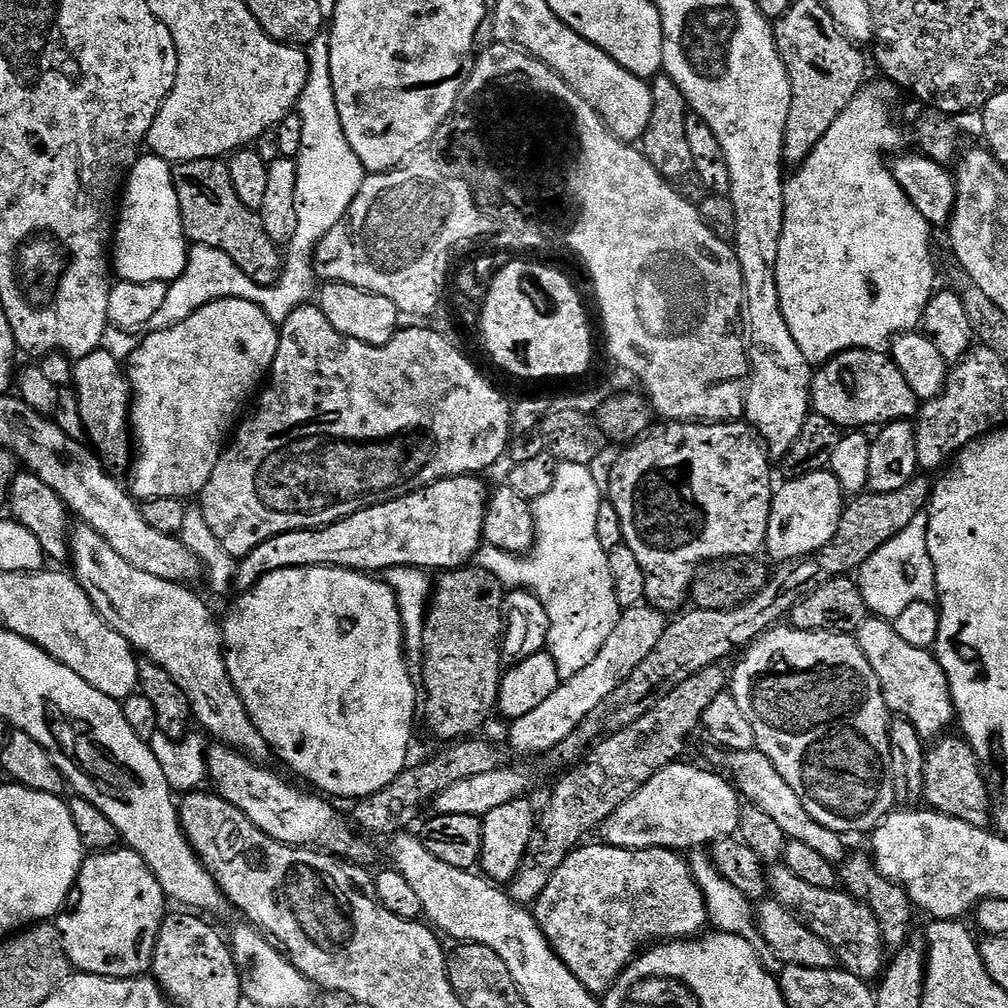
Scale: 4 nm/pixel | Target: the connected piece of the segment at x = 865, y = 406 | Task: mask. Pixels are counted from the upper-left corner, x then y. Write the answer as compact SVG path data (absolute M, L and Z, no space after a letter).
M851 348L848 352L839 352L831 360L819 365L812 374L811 411L822 418L830 418L830 422L842 430L872 430L877 426L893 424L896 420L911 421L921 407L922 402L914 390L910 390L910 382L902 378L902 372L884 350L875 352L865 348Z

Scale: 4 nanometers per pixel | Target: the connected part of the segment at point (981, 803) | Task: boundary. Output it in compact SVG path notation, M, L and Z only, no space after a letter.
M952 735L937 739L933 743L936 745L927 749L924 757L924 800L933 812L985 829L992 820L994 796L968 741Z

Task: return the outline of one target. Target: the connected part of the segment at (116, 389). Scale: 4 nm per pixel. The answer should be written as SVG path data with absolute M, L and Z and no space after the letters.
M97 350L79 357L72 370L74 395L82 410L82 426L94 455L103 468L117 478L129 475L134 459L134 437L130 427L132 386L125 365L112 357L111 351Z

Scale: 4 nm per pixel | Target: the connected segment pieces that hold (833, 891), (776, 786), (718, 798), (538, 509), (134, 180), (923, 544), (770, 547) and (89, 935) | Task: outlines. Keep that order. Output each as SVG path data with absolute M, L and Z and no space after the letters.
M783 866L769 867L766 875L771 899L786 906L803 920L807 928L814 930L818 938L825 940L831 946L843 971L854 974L865 982L879 981L886 967L884 939L878 918L874 918L872 911L861 900L856 900L847 892L836 888L810 886Z
M753 750L750 752L733 752L730 759L732 759L733 776L731 779L734 781L739 795L751 807L770 814L770 818L774 818L774 822L778 822L778 826L788 840L806 842L806 846L810 846L810 850L822 854L822 858L827 860L843 861L846 855L845 837L834 830L826 830L826 826L814 822L814 818L810 818L810 814L806 814L801 800L798 799L798 794L794 794L794 790L790 790L790 786L786 786L786 778L782 778L782 774L778 774L778 770L774 770L770 758L766 758L758 750Z
M677 762L658 770L634 798L622 802L602 826L603 843L619 848L670 848L700 850L717 840L735 837L740 830L742 800L727 779L704 768Z
M556 464L554 486L550 486L547 494L542 494L542 498L532 504L536 540L531 552L517 554L484 546L478 553L479 567L493 572L503 582L505 589L533 592L542 602L546 618L550 618L546 650L558 666L561 681L578 674L578 670L586 670L586 666L590 666L590 662L598 658L598 650L602 650L602 646L606 646L606 638L614 634L614 626L618 626L622 611L614 594L614 578L610 578L608 553L598 543L598 506L602 502L602 484L601 481L600 484L596 481L592 471L586 464Z
M144 154L126 177L114 225L114 272L120 280L168 284L186 270L190 241L184 235L172 170L162 157Z
M921 514L890 542L886 542L858 570L858 583L873 617L895 622L898 614L914 602L933 603L937 599L936 571L928 549L928 518Z
M830 470L784 480L775 489L770 510L770 526L766 530L766 552L776 562L799 562L816 555L838 530L838 522L846 507L846 497L838 478Z
M127 846L89 855L80 867L75 891L78 893L75 897L76 909L73 912L61 911L54 920L73 969L77 973L119 980L135 980L137 976L145 975L152 967L158 934L166 915L166 897L158 878L154 878L144 859Z

